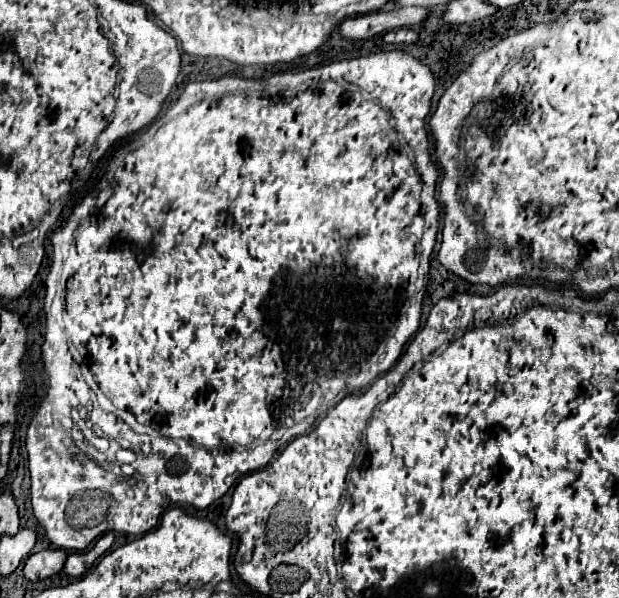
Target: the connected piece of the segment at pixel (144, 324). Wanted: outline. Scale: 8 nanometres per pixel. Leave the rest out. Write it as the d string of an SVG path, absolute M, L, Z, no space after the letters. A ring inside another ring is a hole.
M393 50L393 52L381 52L381 54L369 54L369 56L361 56L357 60L345 60L345 62L339 62L339 64L327 64L327 66L313 67L310 69L300 71L286 71L272 73L267 77L261 77L259 80L249 80L249 78L243 78L241 76L230 76L225 75L218 79L205 80L201 82L189 82L185 85L181 96L173 101L170 107L165 111L159 118L155 119L151 126L147 126L144 131L139 132L133 142L129 142L127 146L123 146L119 152L131 152L131 154L125 154L123 158L115 158L113 164L109 166L105 178L103 180L105 184L101 186L101 190L95 194L95 196L89 196L93 198L93 202L83 202L73 210L65 226L58 232L54 232L51 237L51 244L53 244L53 261L51 260L51 267L47 278L53 278L57 280L57 292L55 292L55 298L51 302L49 308L45 308L45 297L44 297L44 312L46 317L46 330L47 330L47 318L49 318L49 312L51 316L55 316L55 320L63 326L63 334L65 334L65 342L63 340L55 340L55 338L49 338L45 340L45 346L43 346L43 360L45 360L45 370L49 374L49 390L47 390L47 396L39 402L33 418L31 418L31 424L27 428L27 454L29 454L29 474L31 474L31 502L33 502L33 512L35 512L35 518L39 520L39 524L45 528L45 534L47 538L51 540L51 544L55 544L57 548L63 548L63 550L75 550L75 552L83 552L85 548L89 548L89 544L99 538L101 534L105 534L107 530L109 532L123 532L123 534L135 534L135 536L143 536L147 534L149 530L153 530L163 512L171 506L193 506L197 510L203 510L205 506L213 504L215 500L219 500L233 484L235 480L239 480L241 476L249 474L249 472L255 472L259 468L265 468L271 458L277 454L277 450L291 442L293 438L305 434L307 430L311 430L311 426L317 424L317 420L321 420L329 408L333 408L339 400L343 400L345 396L351 396L363 388L367 388L371 384L371 380L375 376L379 376L381 372L387 372L395 362L397 358L401 356L401 350L403 350L403 344L417 332L419 328L419 302L425 293L426 285L429 279L430 270L430 256L433 251L436 242L436 236L439 232L439 215L441 212L441 206L439 202L435 200L435 184L439 180L439 174L441 174L441 168L439 164L433 160L433 144L429 140L429 134L427 134L427 128L425 128L425 118L431 110L431 98L435 94L435 78L433 78L433 72L421 62L417 60L415 56L407 54L407 52L401 52L401 50ZM103 190L109 190L109 198L103 202L103 206L99 206L99 198L103 194ZM321 232L327 232L325 236L325 244L319 248L319 234ZM87 366L91 375L93 375L95 382L97 383L100 391L113 402L113 405L117 410L125 410L129 414L133 414L137 418L139 424L145 424L153 430L157 430L162 436L151 436L149 434L137 434L120 419L116 412L108 412L101 408L97 401L97 396L93 390L91 390L89 384L84 377L83 368ZM121 448L127 448L127 450L133 450L137 452L137 464L131 464L135 468L133 474L127 474L127 464L113 464L115 462L115 452L121 450Z

